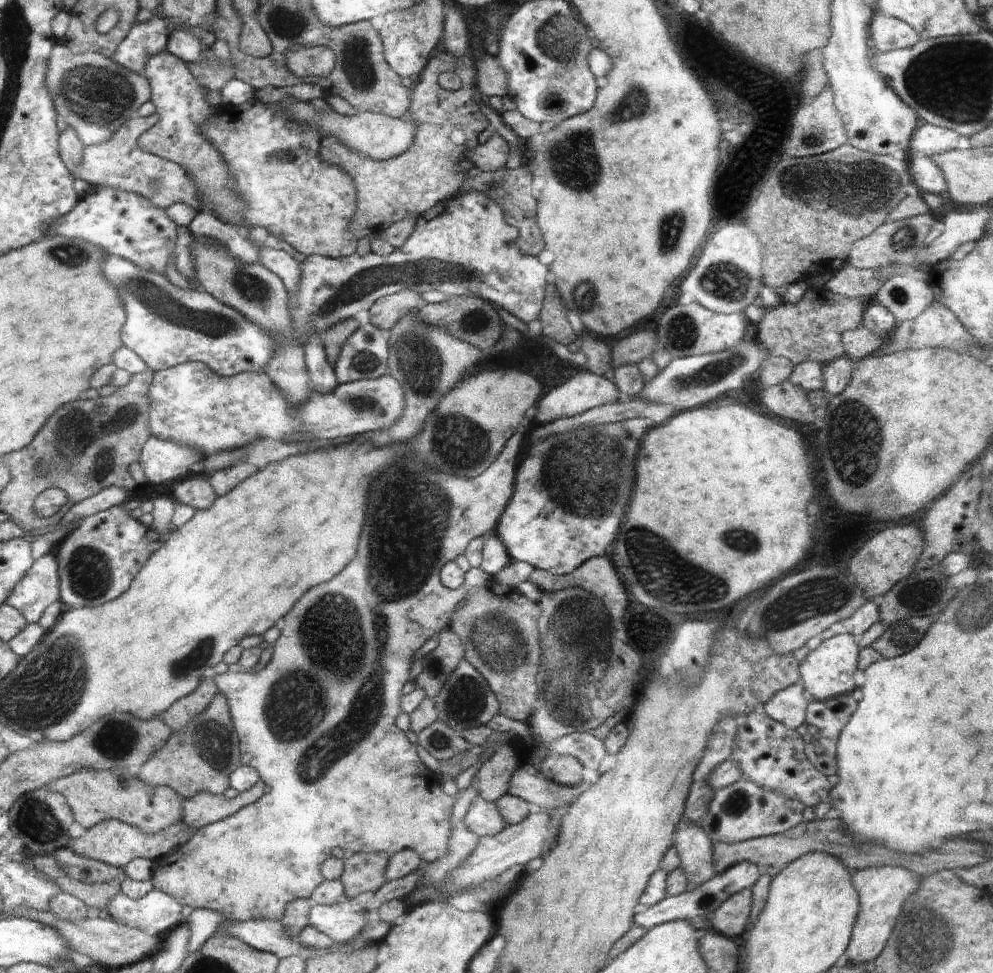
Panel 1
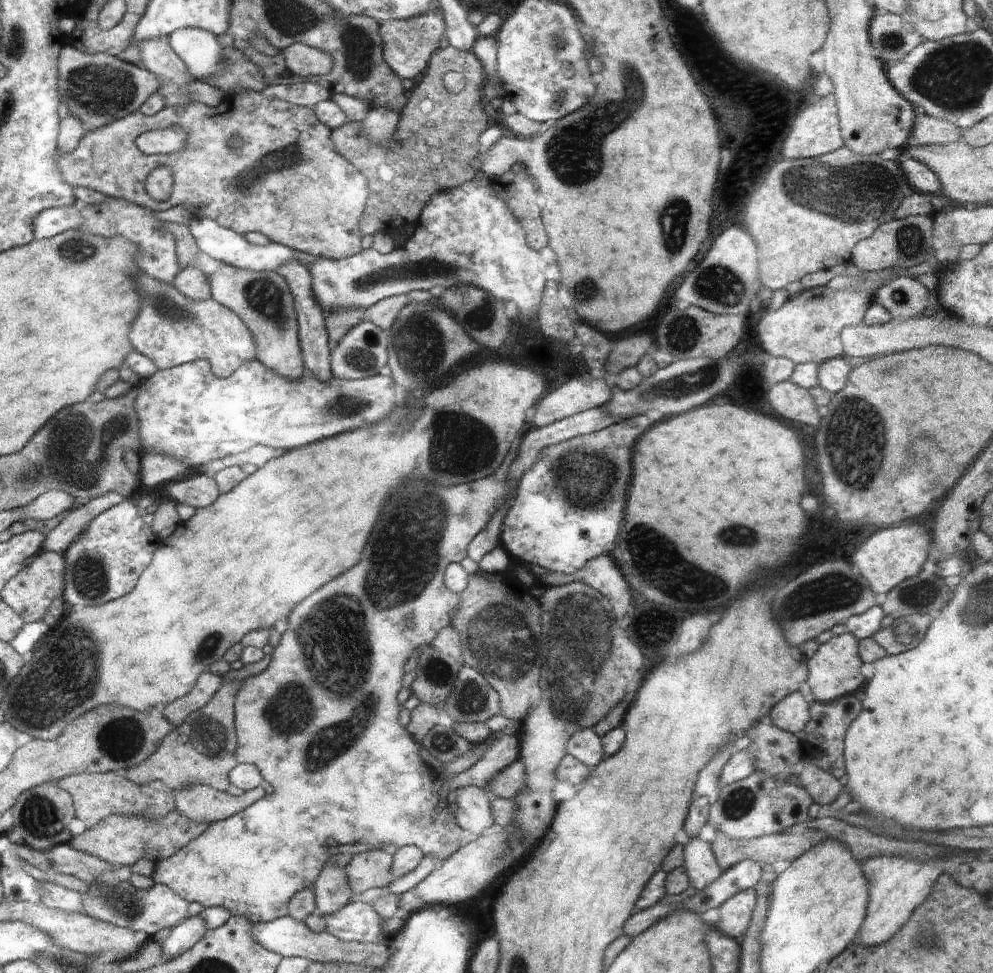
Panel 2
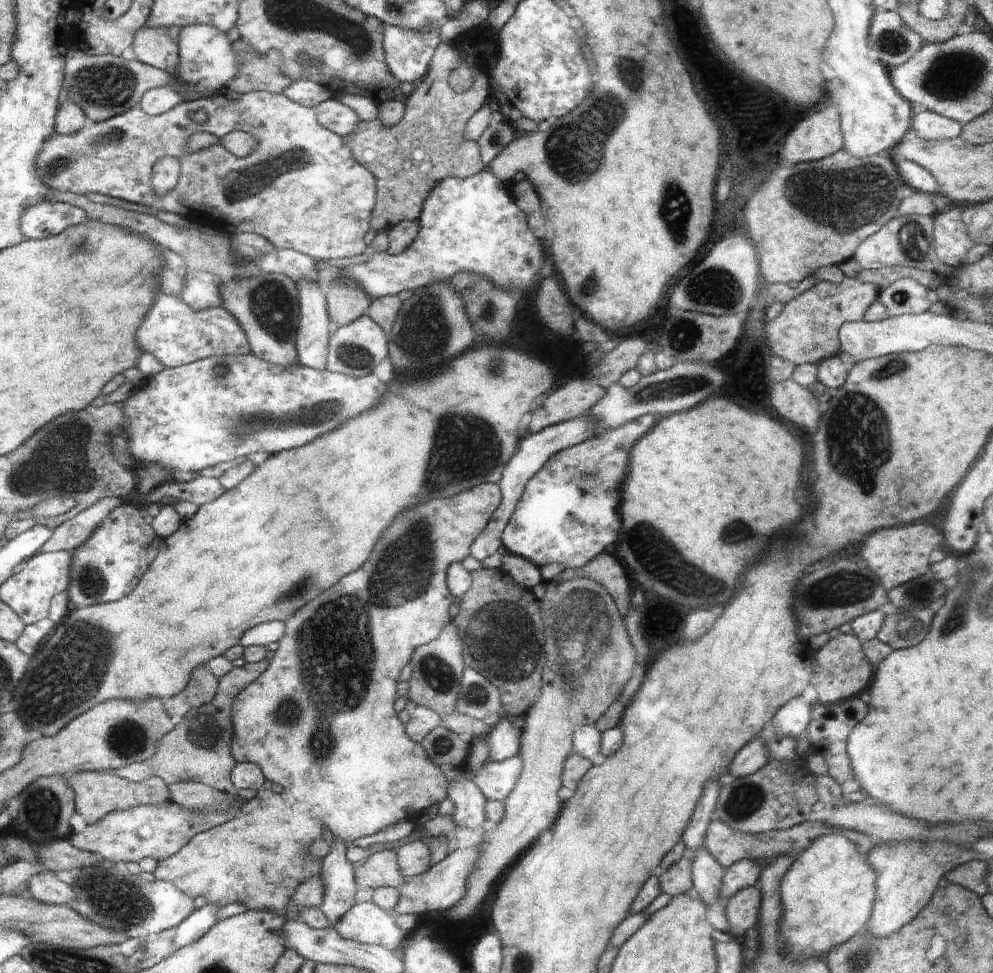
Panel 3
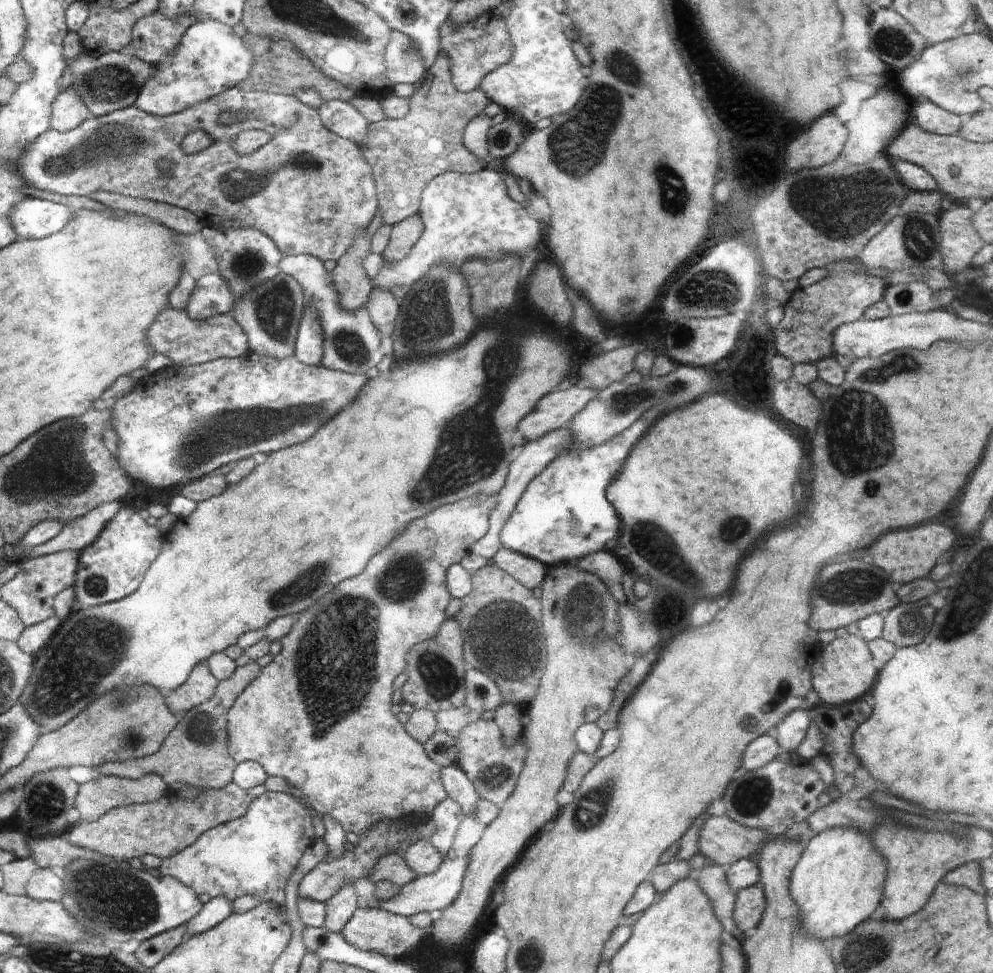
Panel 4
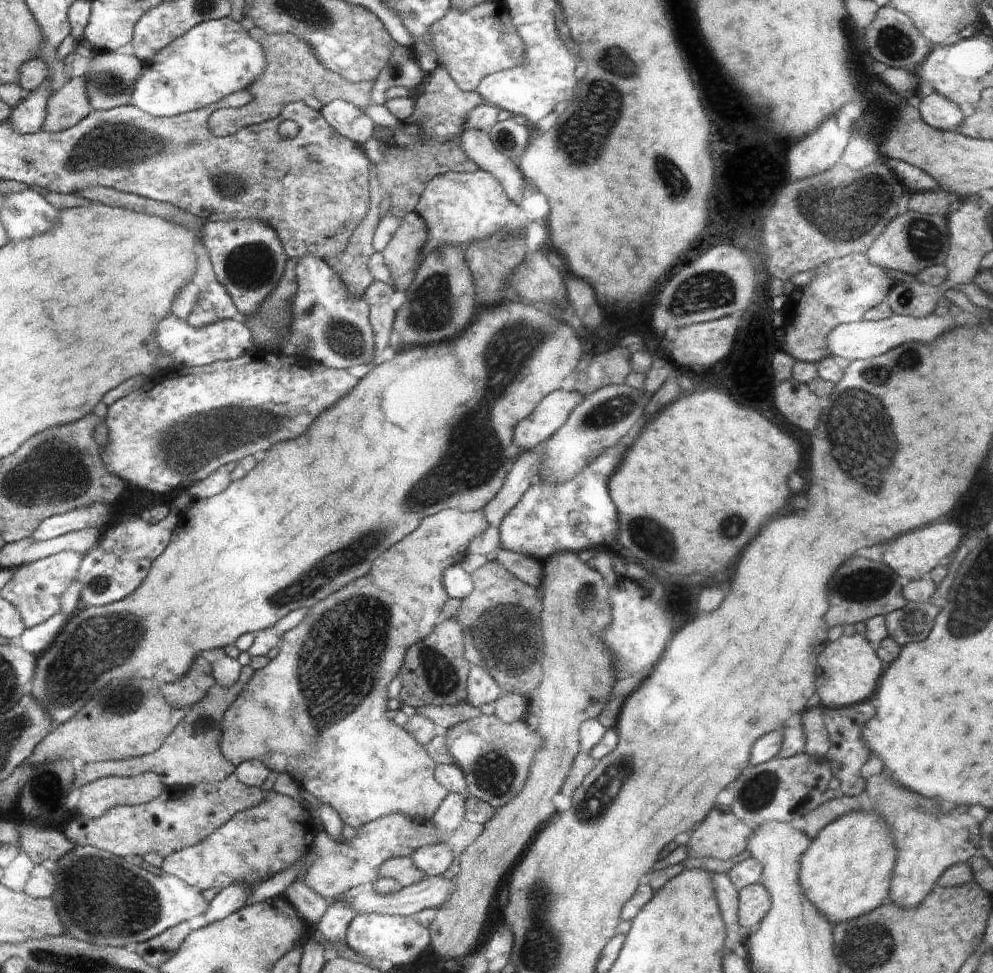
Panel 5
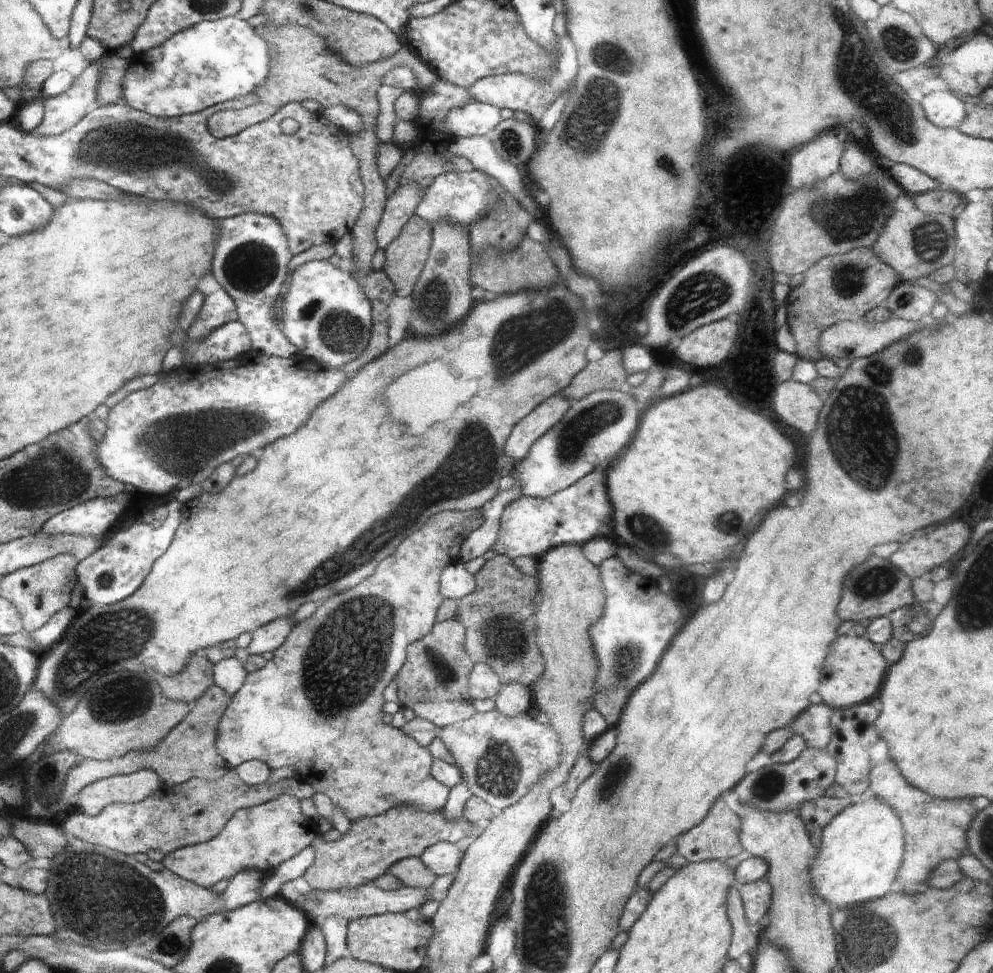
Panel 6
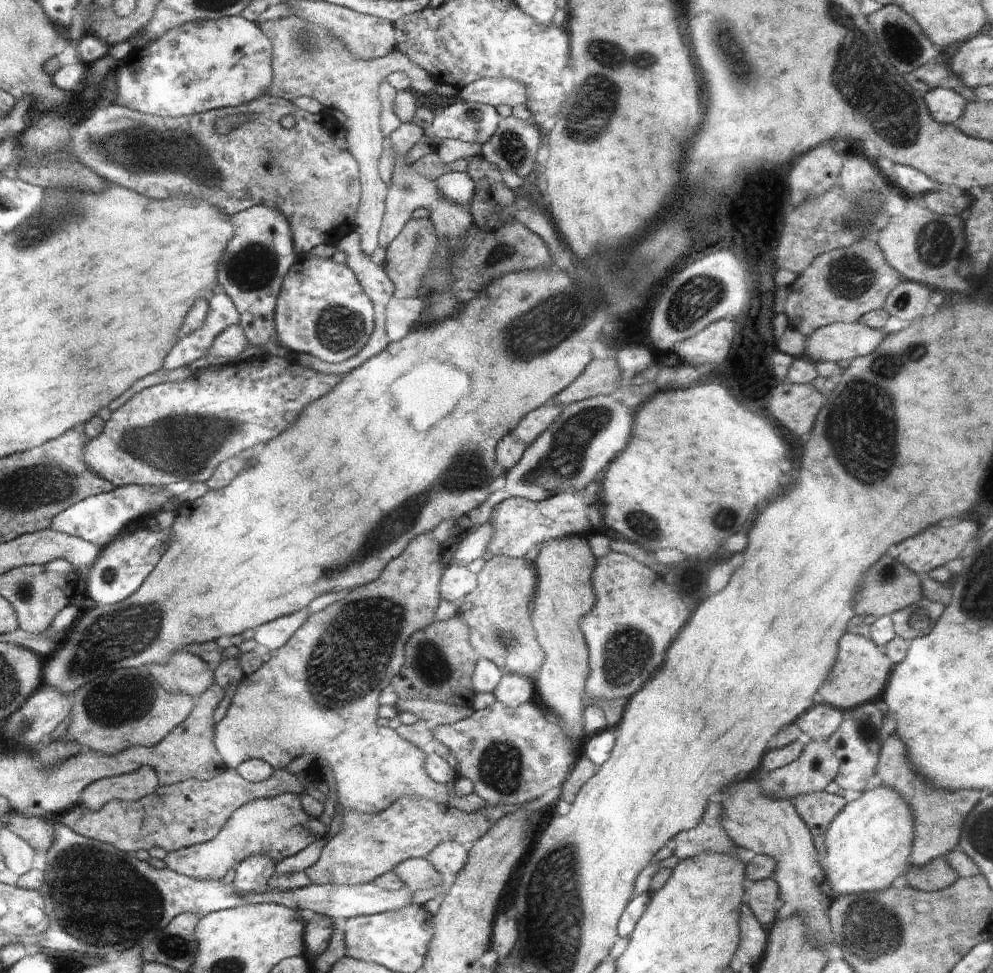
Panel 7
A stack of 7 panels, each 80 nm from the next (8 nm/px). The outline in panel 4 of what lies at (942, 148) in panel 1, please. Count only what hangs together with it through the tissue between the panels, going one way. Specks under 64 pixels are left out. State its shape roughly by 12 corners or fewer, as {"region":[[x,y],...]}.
{"region":[[934,102],[912,105],[911,115],[926,132],[956,135],[960,116]]}

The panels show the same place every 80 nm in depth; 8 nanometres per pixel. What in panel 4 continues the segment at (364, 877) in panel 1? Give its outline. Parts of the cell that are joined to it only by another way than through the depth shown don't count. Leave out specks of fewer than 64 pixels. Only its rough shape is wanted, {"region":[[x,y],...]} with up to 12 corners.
{"region":[[400,852],[377,860],[368,879],[401,888],[417,876]]}

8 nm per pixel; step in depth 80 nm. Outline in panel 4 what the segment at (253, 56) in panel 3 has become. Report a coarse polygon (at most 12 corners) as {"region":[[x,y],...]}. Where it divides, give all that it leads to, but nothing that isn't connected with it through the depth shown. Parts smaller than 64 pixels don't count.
{"region":[[252,33],[254,70],[243,91],[295,95],[324,100],[357,92],[310,62],[288,39]]}

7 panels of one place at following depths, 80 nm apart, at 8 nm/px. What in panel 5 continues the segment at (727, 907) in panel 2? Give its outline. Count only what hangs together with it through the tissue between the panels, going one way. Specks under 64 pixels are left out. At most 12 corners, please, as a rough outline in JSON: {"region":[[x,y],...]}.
{"region":[[761,882],[739,890],[738,918],[750,928],[765,917],[771,896]]}

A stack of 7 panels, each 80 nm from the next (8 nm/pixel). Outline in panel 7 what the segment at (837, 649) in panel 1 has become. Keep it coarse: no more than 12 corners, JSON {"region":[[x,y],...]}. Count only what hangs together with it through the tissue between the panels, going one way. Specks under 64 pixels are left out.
{"region":[[844,634],[820,688],[834,708],[876,700],[890,660],[874,642]]}

